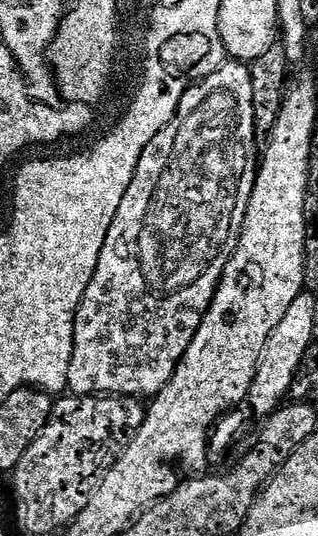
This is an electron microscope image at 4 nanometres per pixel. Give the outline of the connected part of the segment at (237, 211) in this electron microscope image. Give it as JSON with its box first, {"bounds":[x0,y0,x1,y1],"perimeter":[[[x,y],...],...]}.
{"bounds":[68,61,259,397],"perimeter":[[[227,61],[215,73],[211,73],[200,83],[195,83],[179,101],[177,118],[171,120],[165,128],[147,145],[138,168],[135,169],[134,180],[123,197],[123,205],[119,205],[119,213],[115,213],[115,221],[111,221],[111,229],[107,233],[107,241],[103,241],[103,253],[99,253],[99,265],[91,277],[91,285],[87,285],[87,293],[83,293],[83,301],[75,317],[75,337],[71,353],[71,369],[69,370],[68,390],[77,397],[152,397],[158,395],[171,381],[175,369],[180,365],[182,357],[187,353],[203,317],[213,300],[213,294],[221,284],[223,273],[231,261],[237,248],[237,242],[243,229],[245,214],[251,201],[253,183],[257,179],[259,166],[259,136],[255,129],[255,105],[251,89],[251,73],[244,62]]]}

